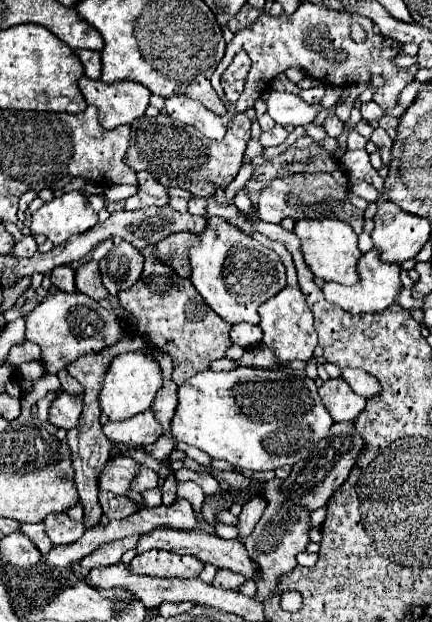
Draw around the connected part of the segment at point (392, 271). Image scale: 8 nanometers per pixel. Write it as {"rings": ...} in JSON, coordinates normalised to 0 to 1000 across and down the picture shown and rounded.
{"rings":[[[859,400],[854,407],[845,407],[831,423],[826,423],[826,439],[831,439],[831,452],[813,461],[803,458],[785,458],[785,455],[752,455],[743,461],[752,481],[771,490],[785,490],[789,497],[808,500],[808,503],[868,503],[868,500],[887,500],[896,497],[896,490],[910,487],[928,452],[924,452],[924,426],[905,426],[905,423],[887,423],[877,420],[877,410],[868,400]]]}

